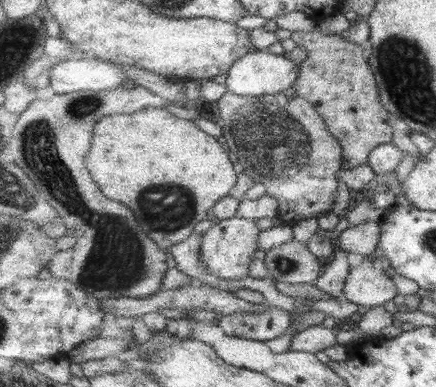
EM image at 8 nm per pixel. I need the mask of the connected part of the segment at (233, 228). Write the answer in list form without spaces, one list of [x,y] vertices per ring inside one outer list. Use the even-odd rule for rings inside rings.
[[[236,216],[225,220],[215,220],[215,225],[203,234],[201,251],[203,262],[212,273],[225,280],[246,277],[250,271],[250,263],[254,261],[254,253],[259,249],[260,232],[254,219]]]

